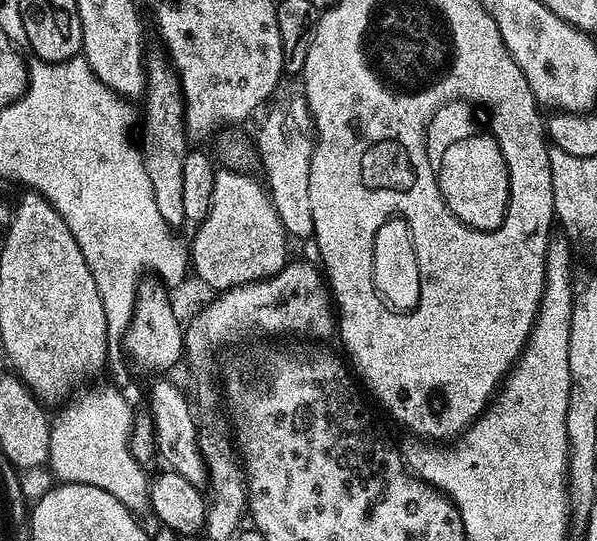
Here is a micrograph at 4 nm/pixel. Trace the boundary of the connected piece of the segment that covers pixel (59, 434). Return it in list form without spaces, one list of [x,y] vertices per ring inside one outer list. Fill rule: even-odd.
[[[112,384],[78,389],[60,407],[52,419],[51,452],[47,463],[53,469],[58,483],[91,484],[91,488],[103,488],[115,496],[133,515],[150,513],[150,475],[133,455],[133,420],[135,409],[125,399],[126,391]]]

